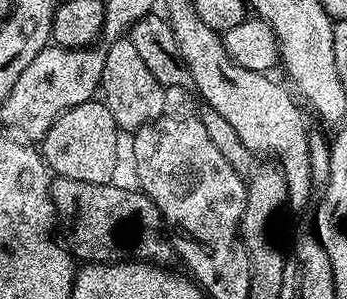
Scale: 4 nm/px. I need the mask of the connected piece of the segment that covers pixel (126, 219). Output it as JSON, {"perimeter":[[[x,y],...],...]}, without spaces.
{"perimeter":[[[57,176],[52,179],[50,188],[51,202],[56,213],[71,222],[72,236],[69,244],[72,255],[83,262],[112,261],[124,240],[129,226],[139,220],[142,229],[141,239],[137,242],[138,255],[148,256],[148,259],[159,264],[159,242],[157,236],[162,234],[164,227],[163,214],[143,191],[132,187],[125,188],[110,182],[103,184],[88,184],[84,181],[69,180],[68,177]]]}

